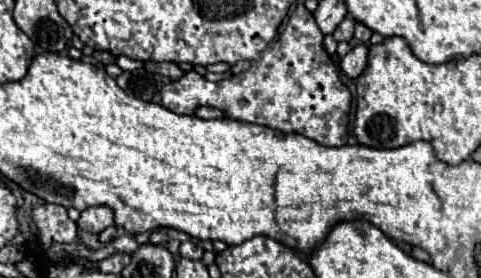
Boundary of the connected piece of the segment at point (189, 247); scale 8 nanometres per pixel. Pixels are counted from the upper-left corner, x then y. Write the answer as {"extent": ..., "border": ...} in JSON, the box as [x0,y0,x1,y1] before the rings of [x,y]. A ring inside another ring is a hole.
{"extent":[179,240,203,260],"border":[[[191,240],[183,242],[183,244],[181,244],[181,248],[179,248],[179,252],[181,252],[181,256],[191,258],[191,260],[199,260],[199,258],[203,256],[203,248],[201,248],[199,244],[191,242]]]}

